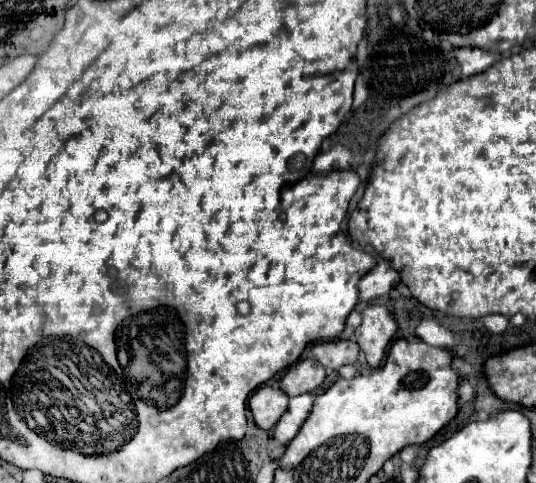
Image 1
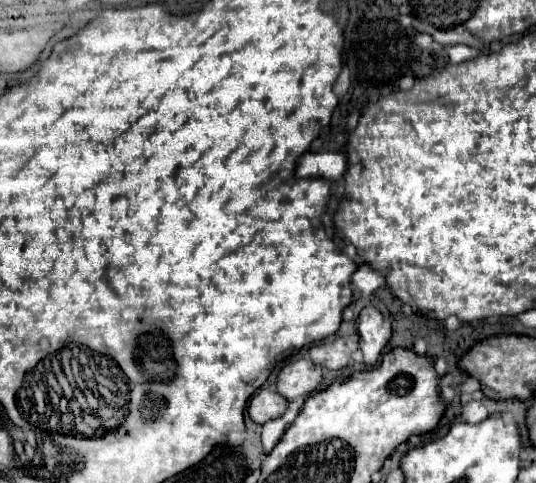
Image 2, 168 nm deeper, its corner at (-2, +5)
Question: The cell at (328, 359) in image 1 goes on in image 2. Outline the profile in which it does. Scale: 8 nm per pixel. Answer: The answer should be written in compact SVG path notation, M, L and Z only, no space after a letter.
M358 335L348 337L332 337L320 345L312 345L308 355L310 359L326 369L342 369L350 363L350 355L358 349Z

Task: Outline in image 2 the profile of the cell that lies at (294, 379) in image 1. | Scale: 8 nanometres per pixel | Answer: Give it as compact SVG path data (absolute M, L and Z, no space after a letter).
M296 359L280 369L276 387L278 393L282 393L282 397L294 401L296 397L310 395L320 381L322 381L322 367L314 365L310 359Z

